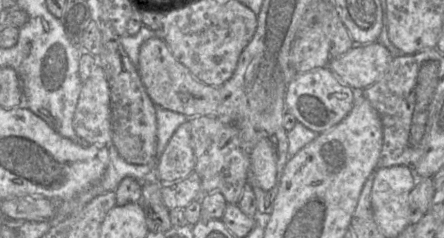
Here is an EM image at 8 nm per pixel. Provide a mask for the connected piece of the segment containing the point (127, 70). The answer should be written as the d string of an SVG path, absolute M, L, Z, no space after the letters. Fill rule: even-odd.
M99 19L102 34L101 51L97 57L103 68L109 88L111 107L111 144L128 163L135 165L157 164L156 105L150 99L142 83L137 66L133 64L108 20Z

